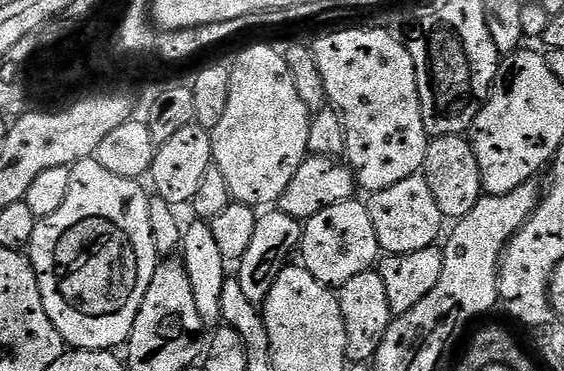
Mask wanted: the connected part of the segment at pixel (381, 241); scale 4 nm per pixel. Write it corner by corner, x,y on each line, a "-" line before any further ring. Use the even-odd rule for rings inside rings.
421,174
404,178
404,182
388,186
388,190
373,193
369,197
368,207
372,226
376,226
378,247
391,256
435,247
443,235
444,217
440,214
440,206
436,206
436,198
432,198
432,190
428,190
428,182

